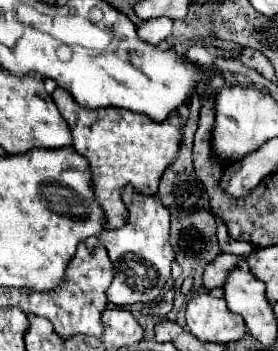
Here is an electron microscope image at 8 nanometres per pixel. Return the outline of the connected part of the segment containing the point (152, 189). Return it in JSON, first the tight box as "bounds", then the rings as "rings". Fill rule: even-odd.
{"bounds":[52,89,182,231],"rings":[[[56,89],[52,93],[52,101],[56,103],[60,115],[68,123],[72,133],[72,149],[88,159],[90,177],[92,177],[92,191],[98,205],[104,211],[104,227],[106,231],[122,227],[128,211],[120,199],[120,191],[126,183],[140,185],[140,193],[156,195],[158,181],[164,169],[176,159],[178,143],[182,133],[178,129],[180,115],[172,113],[164,123],[154,123],[142,113],[134,113],[128,109],[108,107],[88,111],[80,107],[64,89]]]}

